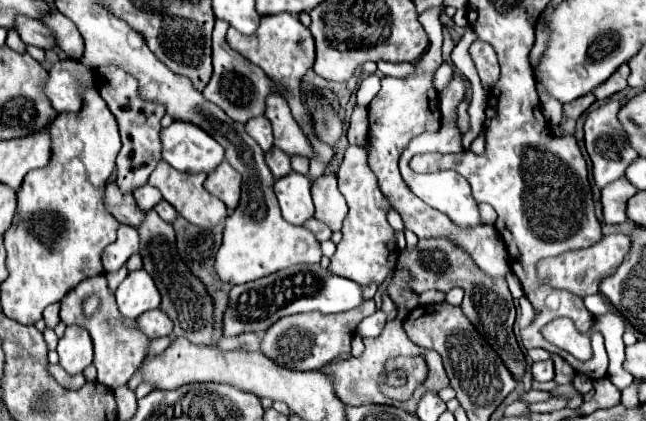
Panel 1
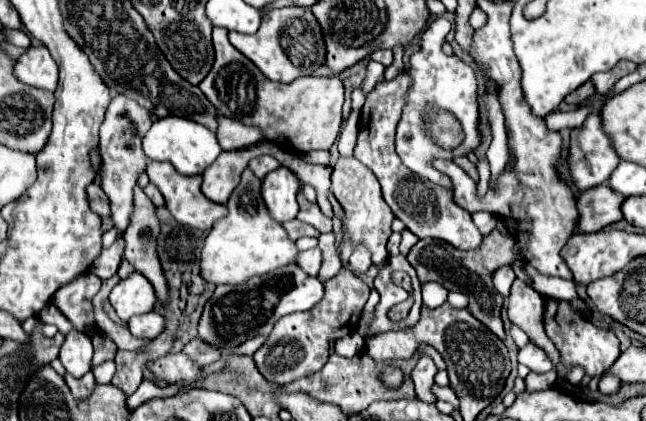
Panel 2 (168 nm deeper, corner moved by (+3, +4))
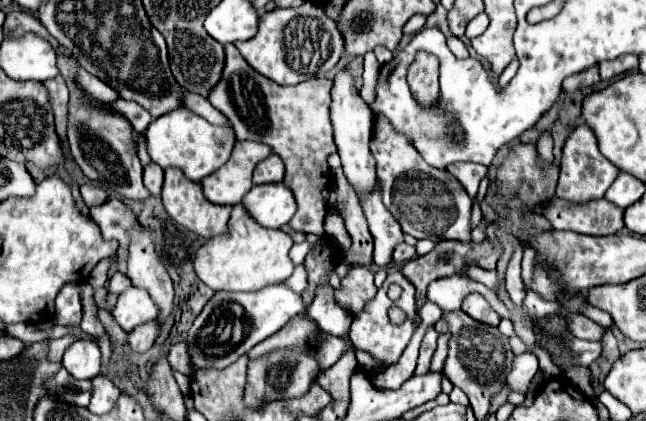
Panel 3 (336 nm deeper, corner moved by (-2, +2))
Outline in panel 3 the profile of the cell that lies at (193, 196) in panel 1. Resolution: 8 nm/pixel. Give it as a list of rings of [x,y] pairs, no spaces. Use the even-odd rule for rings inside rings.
[[[169,167],[165,169],[165,185],[163,185],[163,193],[161,193],[163,205],[167,209],[167,213],[183,227],[187,227],[189,231],[201,235],[201,237],[215,237],[227,231],[227,221],[231,217],[231,207],[223,207],[223,205],[215,205],[211,201],[205,199],[201,183],[195,181],[187,181],[187,177],[183,177],[181,169]]]

